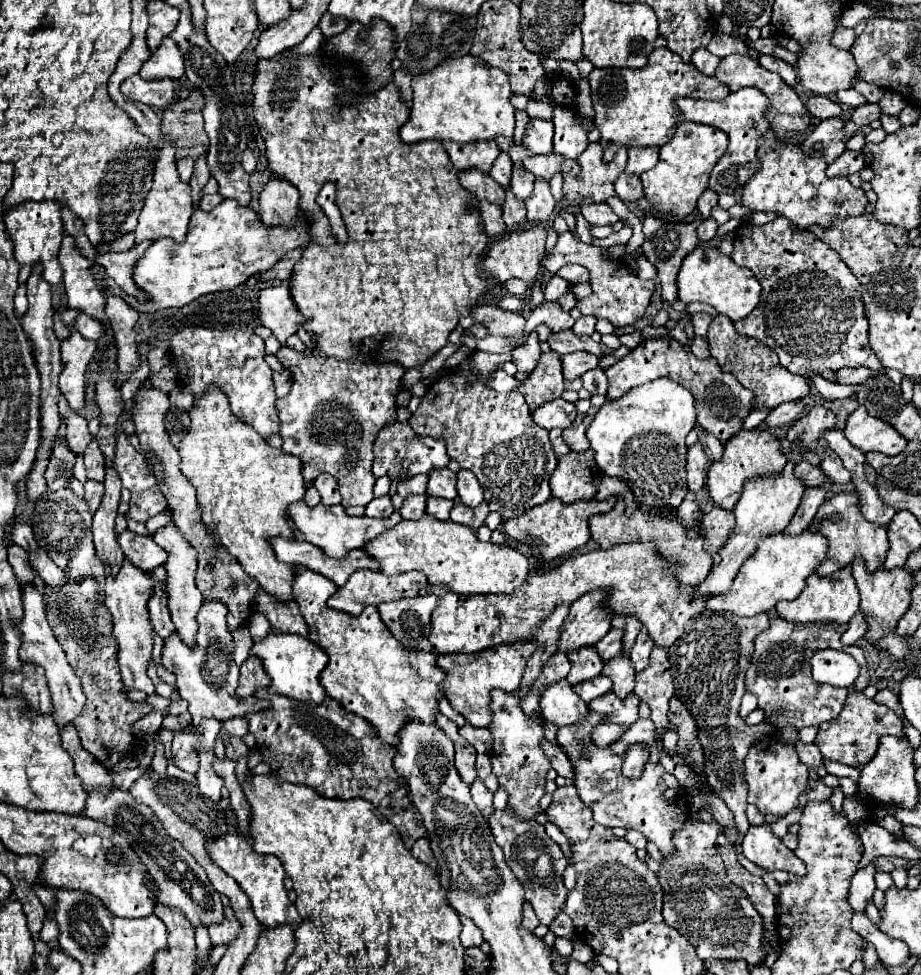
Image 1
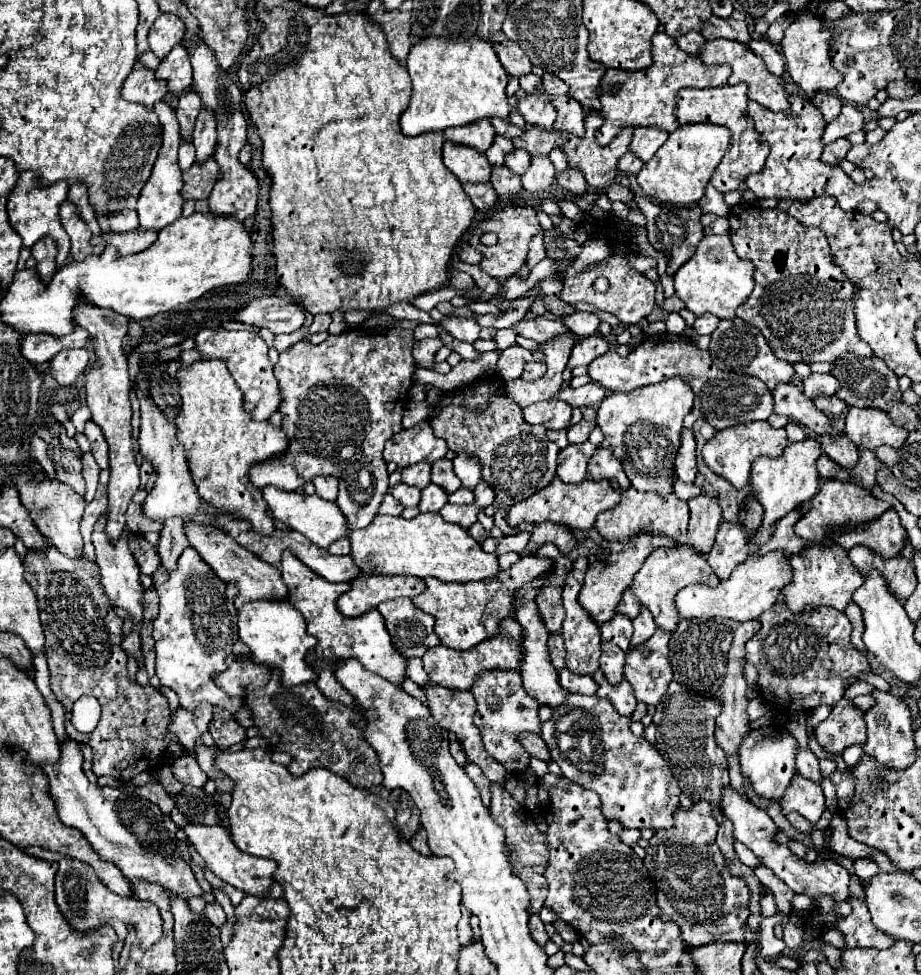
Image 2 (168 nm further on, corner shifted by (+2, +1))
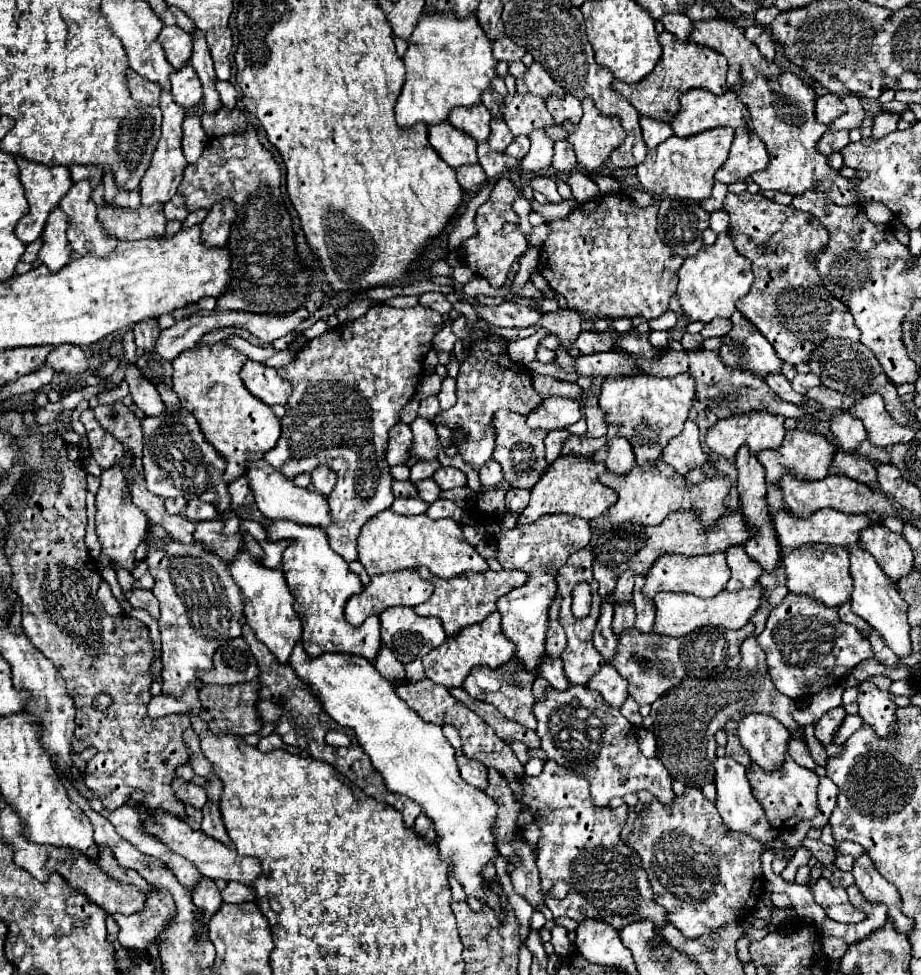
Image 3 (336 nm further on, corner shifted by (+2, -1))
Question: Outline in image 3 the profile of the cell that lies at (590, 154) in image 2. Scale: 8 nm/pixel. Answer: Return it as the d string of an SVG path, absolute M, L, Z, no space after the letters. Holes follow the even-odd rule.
M582 103L582 109L584 115L580 123L568 129L568 141L574 145L580 167L592 175L598 173L610 153L624 143L626 133L620 119L600 115L592 103Z

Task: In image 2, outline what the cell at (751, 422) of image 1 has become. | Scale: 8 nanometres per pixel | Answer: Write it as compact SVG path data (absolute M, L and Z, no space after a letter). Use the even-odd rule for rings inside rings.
M784 383L778 385L778 393L774 393L774 401L776 413L788 415L794 421L800 421L804 427L810 427L812 431L816 431L818 435L822 433L832 433L832 437L838 437L840 433L830 425L830 419L816 409L816 405L812 403L812 399L804 397L802 389L792 385L792 383Z

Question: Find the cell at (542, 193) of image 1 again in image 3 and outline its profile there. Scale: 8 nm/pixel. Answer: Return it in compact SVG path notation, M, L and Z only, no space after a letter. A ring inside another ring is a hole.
M536 131L536 135L530 135L530 141L532 141L532 147L528 155L520 161L520 169L526 173L532 173L532 171L540 171L542 167L550 167L554 143L548 139L548 135L544 135L544 131Z

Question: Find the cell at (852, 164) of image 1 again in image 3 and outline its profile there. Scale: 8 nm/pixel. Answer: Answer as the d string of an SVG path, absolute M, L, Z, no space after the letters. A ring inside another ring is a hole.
M828 131L824 135L824 139L820 139L820 143L818 143L818 151L828 157L828 155L832 155L836 151L842 151L848 143L850 143L848 131L836 131L836 133Z

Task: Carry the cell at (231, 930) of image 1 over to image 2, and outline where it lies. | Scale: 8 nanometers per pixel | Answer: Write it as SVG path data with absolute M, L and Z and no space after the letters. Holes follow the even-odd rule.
M212 901L212 903L206 903L206 909L204 909L204 915L216 925L216 927L222 927L224 923L226 923L226 913L224 913L224 909L216 903L216 901Z

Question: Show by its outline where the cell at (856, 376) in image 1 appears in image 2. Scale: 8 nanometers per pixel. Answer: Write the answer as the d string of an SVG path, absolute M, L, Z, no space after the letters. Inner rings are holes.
M810 373L803 382L805 395L808 395L810 399L818 397L818 395L824 395L824 397L832 397L838 389L840 389L840 383L834 375L830 373Z

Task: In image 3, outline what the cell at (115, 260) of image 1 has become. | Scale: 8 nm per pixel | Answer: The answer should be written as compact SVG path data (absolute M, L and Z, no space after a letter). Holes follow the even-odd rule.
M104 205L98 209L98 219L106 235L126 241L126 239L160 239L164 237L166 219L162 207L138 207L136 211L118 209Z

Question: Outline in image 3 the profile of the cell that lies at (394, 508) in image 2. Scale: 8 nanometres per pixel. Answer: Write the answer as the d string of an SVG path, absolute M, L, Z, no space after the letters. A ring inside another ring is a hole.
M416 497L416 499L394 499L390 509L396 511L398 515L420 515L428 509L428 505L420 497Z

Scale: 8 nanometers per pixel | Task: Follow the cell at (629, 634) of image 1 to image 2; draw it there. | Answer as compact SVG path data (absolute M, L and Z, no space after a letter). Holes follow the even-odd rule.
M628 587L628 589L624 591L624 595L622 595L622 601L618 603L618 609L616 609L616 611L622 613L622 615L628 615L630 619L636 619L636 615L640 613L640 609L642 609L642 605L636 601L632 589Z

